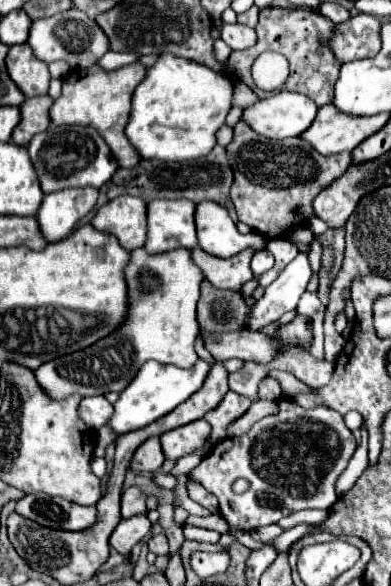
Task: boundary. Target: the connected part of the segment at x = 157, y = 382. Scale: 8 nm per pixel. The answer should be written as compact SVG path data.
M198 358L198 362L186 370L176 368L172 364L160 364L154 360L146 362L140 368L140 372L136 374L136 378L130 382L130 386L120 394L118 402L114 404L114 414L110 416L110 422L106 426L110 426L116 436L122 436L126 432L152 424L154 420L162 418L164 414L174 410L178 404L188 400L202 386L210 368L212 368L210 362L206 362L204 358Z

